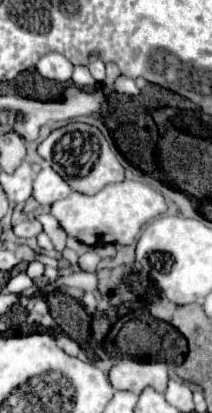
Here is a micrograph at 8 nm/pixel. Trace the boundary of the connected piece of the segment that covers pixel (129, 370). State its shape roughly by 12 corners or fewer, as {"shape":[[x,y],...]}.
{"shape":[[123,358],[109,370],[115,390],[165,392],[165,362]]}

